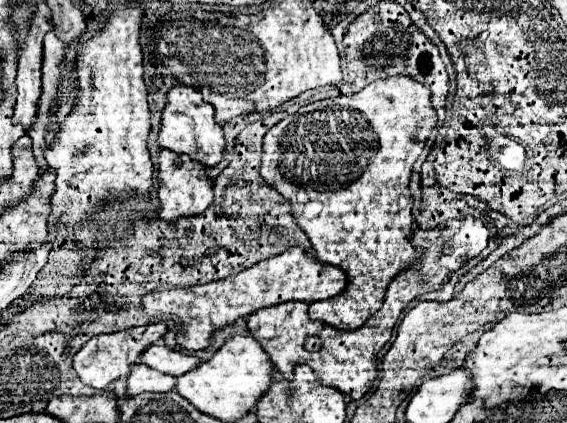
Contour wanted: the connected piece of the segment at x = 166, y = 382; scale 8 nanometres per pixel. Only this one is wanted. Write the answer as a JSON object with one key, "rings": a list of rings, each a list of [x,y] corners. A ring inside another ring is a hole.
{"rings":[[[145,365],[133,367],[129,379],[127,379],[127,391],[129,395],[145,393],[145,391],[171,391],[175,387],[175,377],[155,371]]]}

